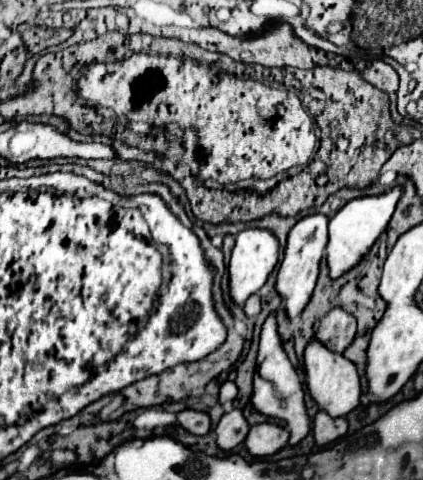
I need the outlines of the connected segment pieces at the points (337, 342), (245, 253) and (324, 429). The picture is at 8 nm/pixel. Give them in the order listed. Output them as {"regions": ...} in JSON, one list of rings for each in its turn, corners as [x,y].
{"regions":[[[[332,309],[316,325],[316,337],[334,353],[344,353],[346,347],[354,341],[356,319],[344,309]]],[[[244,229],[236,235],[236,245],[230,257],[230,295],[236,303],[244,303],[252,293],[256,293],[268,279],[268,275],[278,265],[278,239],[270,229]]],[[[318,411],[312,419],[312,435],[316,439],[316,445],[328,445],[342,437],[348,431],[348,421],[344,417],[332,419],[326,415],[326,411]]]]}

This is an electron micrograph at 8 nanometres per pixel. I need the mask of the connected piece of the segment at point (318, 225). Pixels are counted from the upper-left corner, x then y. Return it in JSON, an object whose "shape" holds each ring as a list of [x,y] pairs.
{"shape":[[[322,213],[306,215],[302,217],[288,233],[288,243],[284,251],[284,261],[278,267],[278,277],[276,277],[276,289],[284,297],[286,303],[286,313],[288,317],[296,317],[304,311],[304,307],[310,301],[310,295],[314,291],[316,279],[318,279],[318,267],[320,259],[324,255],[324,249],[328,245],[328,217]]]}

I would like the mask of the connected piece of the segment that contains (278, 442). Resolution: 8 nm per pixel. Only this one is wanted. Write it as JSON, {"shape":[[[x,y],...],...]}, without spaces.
{"shape":[[[260,423],[250,429],[244,443],[252,455],[266,457],[266,455],[274,455],[276,451],[286,447],[288,437],[290,435],[284,427],[274,425],[274,423]]]}

